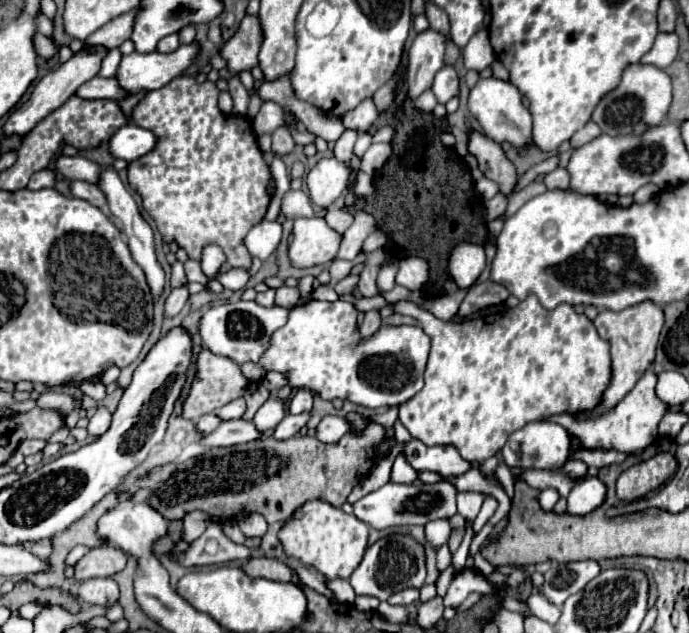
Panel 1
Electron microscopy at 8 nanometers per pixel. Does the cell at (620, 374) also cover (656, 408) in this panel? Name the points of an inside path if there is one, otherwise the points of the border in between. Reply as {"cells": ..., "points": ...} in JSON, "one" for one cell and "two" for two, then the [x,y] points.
{"cells":"two","points":[[574,415],[575,420],[578,421],[604,416],[615,408],[633,389],[639,378],[652,367]]}

